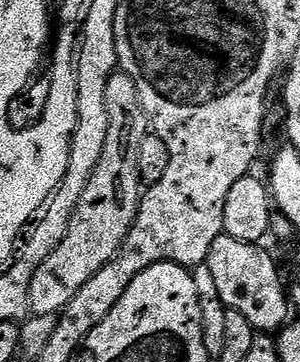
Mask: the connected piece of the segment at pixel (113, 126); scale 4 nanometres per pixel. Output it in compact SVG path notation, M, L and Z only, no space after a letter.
M120 71L107 83L107 147L103 159L95 167L87 183L87 191L79 199L67 235L43 259L29 284L29 307L34 314L56 313L75 299L75 295L103 266L121 251L121 244L133 230L141 206L143 186L139 175L139 151L147 136L145 113L141 109L139 91L128 75Z

